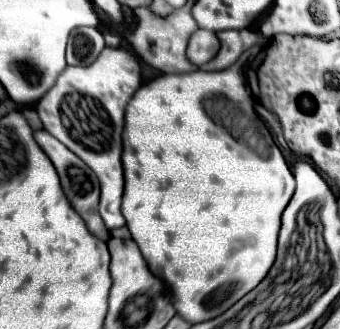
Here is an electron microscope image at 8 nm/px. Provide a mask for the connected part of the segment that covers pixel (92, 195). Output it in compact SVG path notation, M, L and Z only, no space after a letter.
M41 129L41 131L35 131L35 141L37 141L39 147L47 153L47 157L51 159L51 163L55 165L57 175L59 175L59 179L61 179L61 187L63 187L69 203L73 205L73 209L83 217L83 221L87 223L87 227L89 227L89 231L91 231L93 235L97 235L99 239L107 241L111 235L109 235L107 227L103 225L103 219L101 219L101 215L99 215L99 211L97 211L97 205L99 205L99 181L97 181L95 173L93 173L75 153L71 153L63 143L59 143L59 141L57 141L53 135L49 135L47 131L43 131L43 129Z

